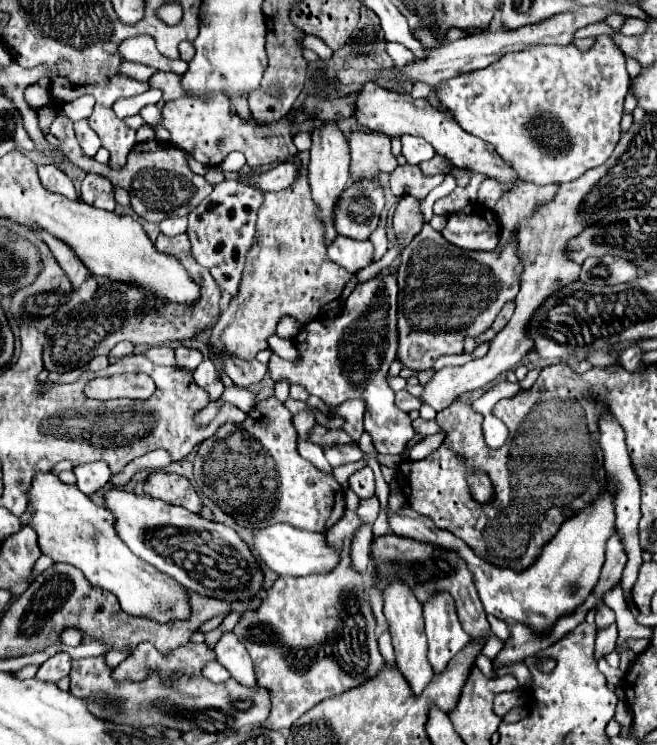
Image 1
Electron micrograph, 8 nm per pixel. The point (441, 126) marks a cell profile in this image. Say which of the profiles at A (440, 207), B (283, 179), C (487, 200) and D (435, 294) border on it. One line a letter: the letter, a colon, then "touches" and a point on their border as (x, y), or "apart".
A: touches (479, 173)
B: apart
C: touches (497, 182)
D: touches (514, 188)

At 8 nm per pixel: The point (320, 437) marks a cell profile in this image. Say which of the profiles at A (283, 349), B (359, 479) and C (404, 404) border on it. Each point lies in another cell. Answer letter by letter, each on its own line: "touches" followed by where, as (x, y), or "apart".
A: apart
B: apart
C: apart

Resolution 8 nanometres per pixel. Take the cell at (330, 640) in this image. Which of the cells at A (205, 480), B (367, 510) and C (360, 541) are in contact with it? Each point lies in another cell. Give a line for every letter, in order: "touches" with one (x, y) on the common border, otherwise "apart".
A: touches (336, 522)
B: touches (359, 516)
C: touches (350, 552)

